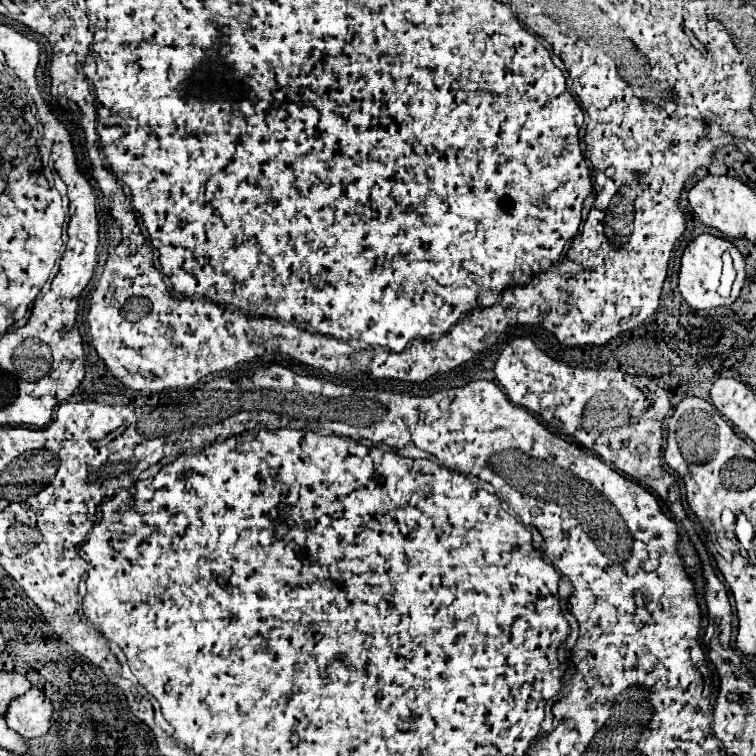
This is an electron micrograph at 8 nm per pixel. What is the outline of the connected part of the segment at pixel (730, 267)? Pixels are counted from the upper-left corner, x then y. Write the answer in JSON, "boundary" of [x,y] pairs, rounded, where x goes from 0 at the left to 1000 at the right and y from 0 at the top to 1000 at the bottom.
{"boundary":[[[925,310],[911,320],[901,341],[898,386],[919,410],[967,405],[985,376],[985,344],[980,333],[962,317],[940,310]]]}

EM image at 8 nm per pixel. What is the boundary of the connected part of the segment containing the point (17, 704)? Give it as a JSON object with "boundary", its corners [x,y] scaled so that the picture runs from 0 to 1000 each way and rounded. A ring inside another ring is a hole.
{"boundary":[[[41,910],[38,915],[17,926],[17,931],[12,931],[7,952],[9,960],[25,968],[28,974],[52,976],[67,963],[70,931],[57,913]]]}

